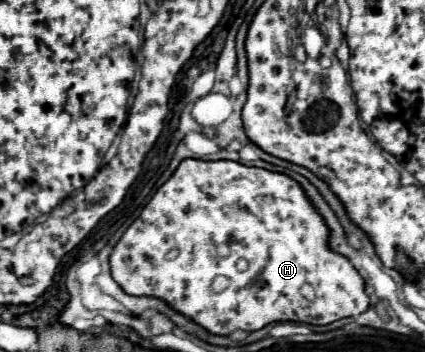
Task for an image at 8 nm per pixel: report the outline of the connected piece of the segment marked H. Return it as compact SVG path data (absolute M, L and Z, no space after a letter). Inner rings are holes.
M183 159L179 163L179 167L175 169L175 173L157 189L153 199L143 207L141 215L129 225L129 229L123 233L119 243L113 247L113 253L109 257L109 265L111 265L111 277L115 279L115 283L127 295L159 297L171 309L175 309L177 313L183 313L187 319L199 323L203 329L207 329L213 335L231 335L235 329L243 329L243 331L251 333L251 331L263 329L267 323L277 323L277 321L309 323L309 325L329 325L329 323L339 321L339 319L357 317L357 315L365 313L373 305L369 295L365 293L365 279L357 273L357 269L351 265L351 261L347 257L331 251L329 235L331 233L329 233L329 227L325 225L325 219L321 217L317 207L311 203L311 199L307 197L305 189L295 179L287 177L285 173L267 171L267 169L261 169L261 167L249 167L249 165L243 165L243 163L237 163L237 161L225 161L225 159L221 159L221 161ZM221 245L227 245L227 249L229 249L229 253L225 257L221 257L217 253L217 249ZM303 285L311 285L311 289L315 291L315 297L311 301L307 297L303 297L303 293L301 293Z

